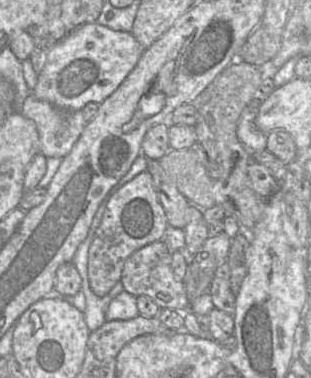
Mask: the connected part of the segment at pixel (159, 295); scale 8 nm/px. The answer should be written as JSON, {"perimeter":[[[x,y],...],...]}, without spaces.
{"perimeter":[[[163,240],[145,245],[132,253],[125,261],[121,282],[124,290],[138,297],[144,295],[152,299],[160,308],[180,312],[191,310],[183,281],[175,278],[171,267],[173,252]]]}

